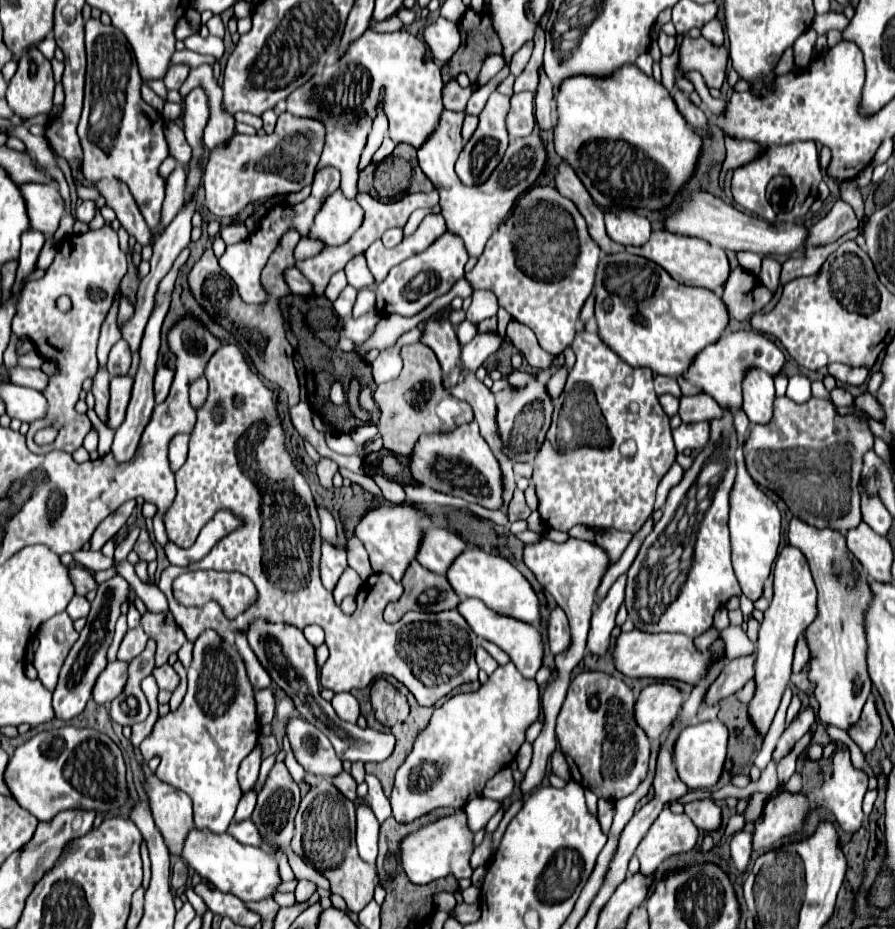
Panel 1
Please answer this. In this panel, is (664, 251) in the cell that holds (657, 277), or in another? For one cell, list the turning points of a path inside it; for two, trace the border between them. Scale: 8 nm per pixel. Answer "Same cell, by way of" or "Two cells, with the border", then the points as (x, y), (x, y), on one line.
Two cells, with the border (626, 251), (630, 254), (640, 255), (648, 258), (648, 260), (656, 261), (656, 264), (667, 270), (670, 276), (680, 282), (680, 284), (711, 290)

